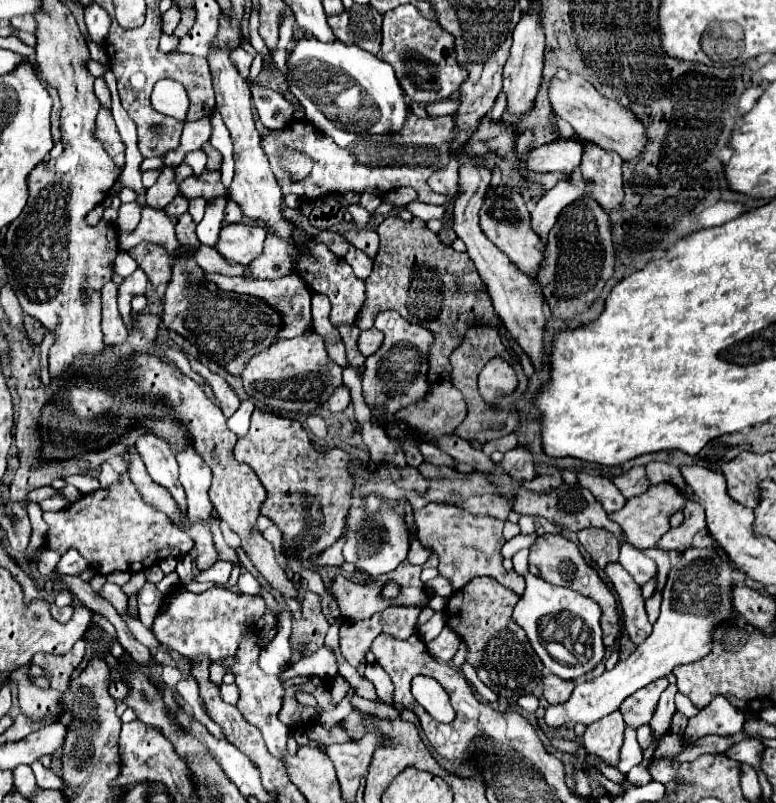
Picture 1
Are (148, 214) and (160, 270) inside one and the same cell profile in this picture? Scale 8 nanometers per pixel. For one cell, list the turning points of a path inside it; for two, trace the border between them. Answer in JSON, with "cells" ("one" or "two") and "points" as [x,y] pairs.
{"cells":"two","points":[[128,250],[142,241],[147,241],[155,243],[155,246],[161,246],[163,250],[166,250],[167,256],[170,256],[172,261]]}

